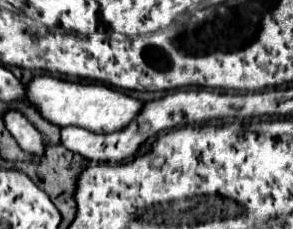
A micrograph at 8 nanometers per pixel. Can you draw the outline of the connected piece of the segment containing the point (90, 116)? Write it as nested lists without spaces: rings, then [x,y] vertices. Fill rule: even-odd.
[[[35,75],[27,85],[27,99],[31,107],[49,123],[57,127],[83,127],[93,133],[111,133],[129,125],[129,121],[141,111],[143,103],[97,83],[71,83],[51,75]]]

